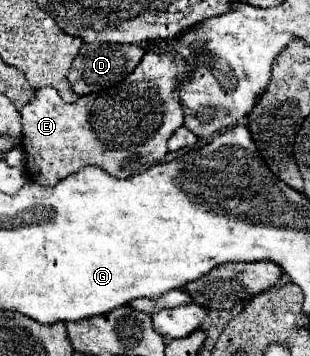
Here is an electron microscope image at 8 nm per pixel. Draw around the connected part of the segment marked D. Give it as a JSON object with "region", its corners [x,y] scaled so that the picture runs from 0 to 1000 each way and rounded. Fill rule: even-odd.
{"region":[[[268,124],[255,140],[255,157],[242,163],[229,197],[223,197],[223,236],[242,264],[294,264],[319,258],[332,247],[352,247],[390,225],[403,225],[410,208],[435,197],[448,169],[461,163],[474,140],[448,124]]]}

